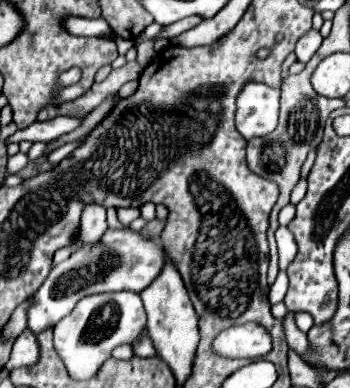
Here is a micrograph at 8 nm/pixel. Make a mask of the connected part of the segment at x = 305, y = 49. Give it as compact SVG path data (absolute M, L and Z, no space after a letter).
M310 29L308 35L300 37L300 41L296 43L296 57L302 63L308 63L312 59L312 55L318 51L318 47L322 45L322 35L316 29Z

